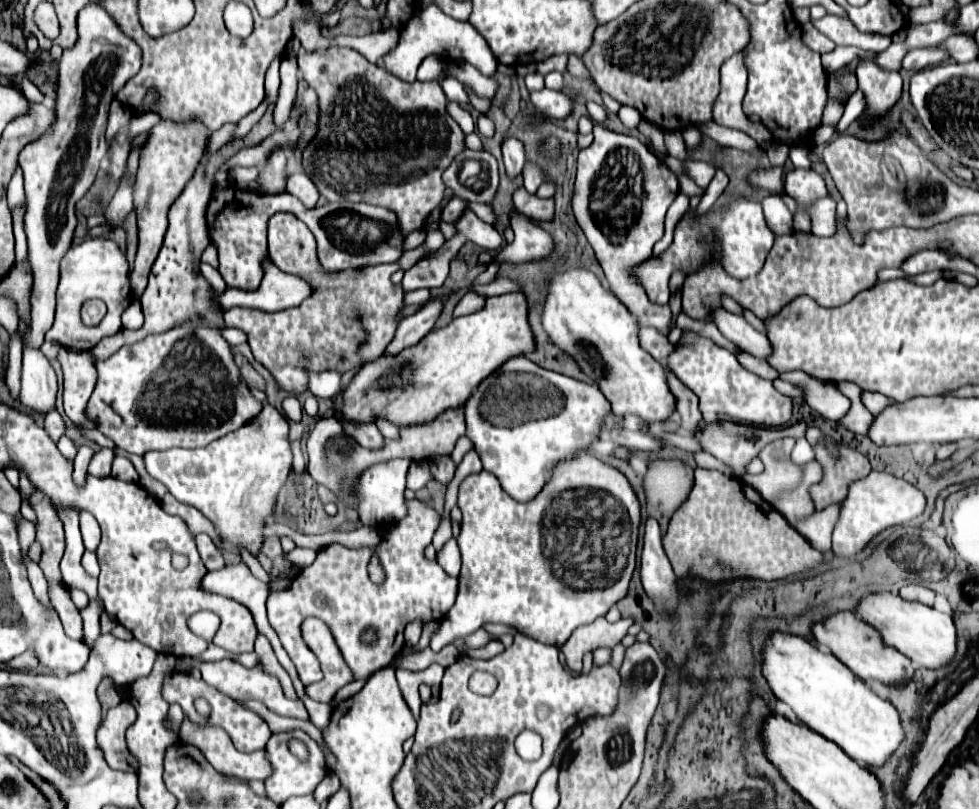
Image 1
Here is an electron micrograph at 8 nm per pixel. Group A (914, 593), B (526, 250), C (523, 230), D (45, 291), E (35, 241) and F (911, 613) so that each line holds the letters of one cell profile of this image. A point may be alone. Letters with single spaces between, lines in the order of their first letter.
A
B C
D E
F

